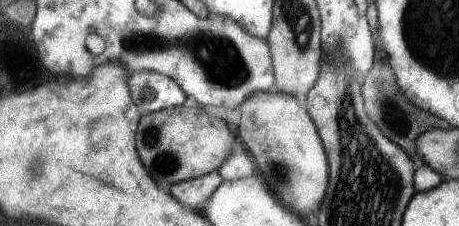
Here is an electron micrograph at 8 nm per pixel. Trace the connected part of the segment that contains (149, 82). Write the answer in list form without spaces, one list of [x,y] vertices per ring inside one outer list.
[[[138,71],[129,77],[129,93],[143,115],[183,106],[188,94],[171,77],[156,71]]]

